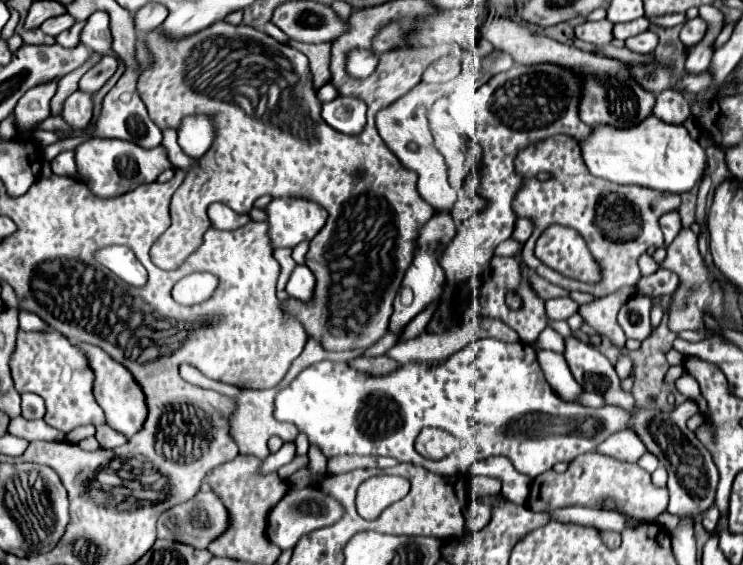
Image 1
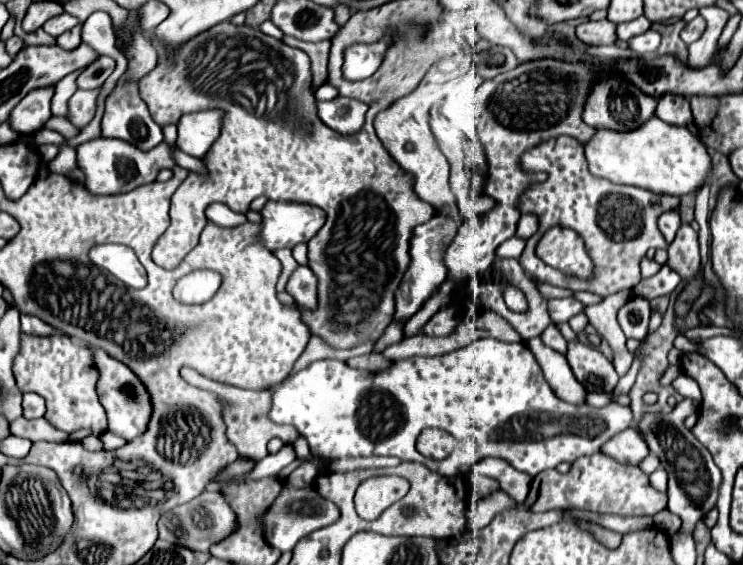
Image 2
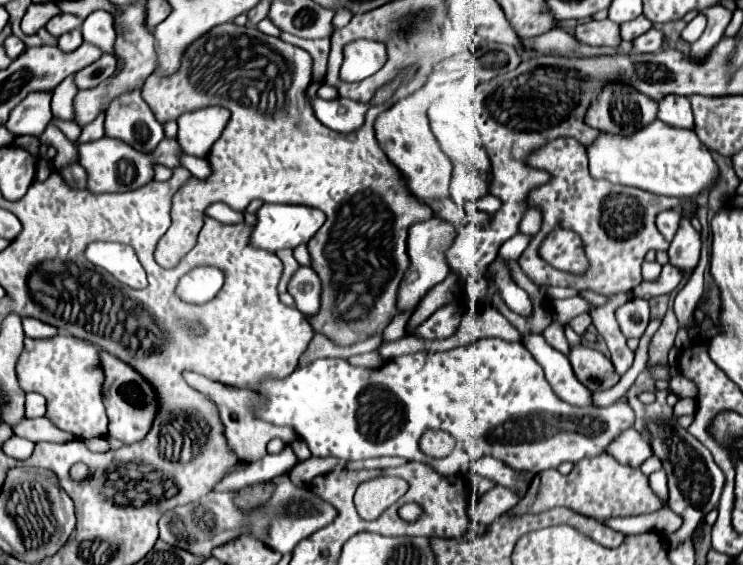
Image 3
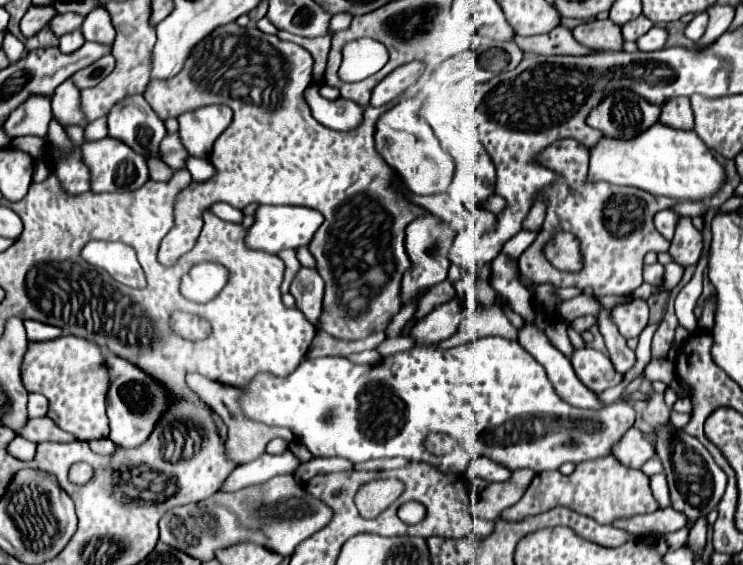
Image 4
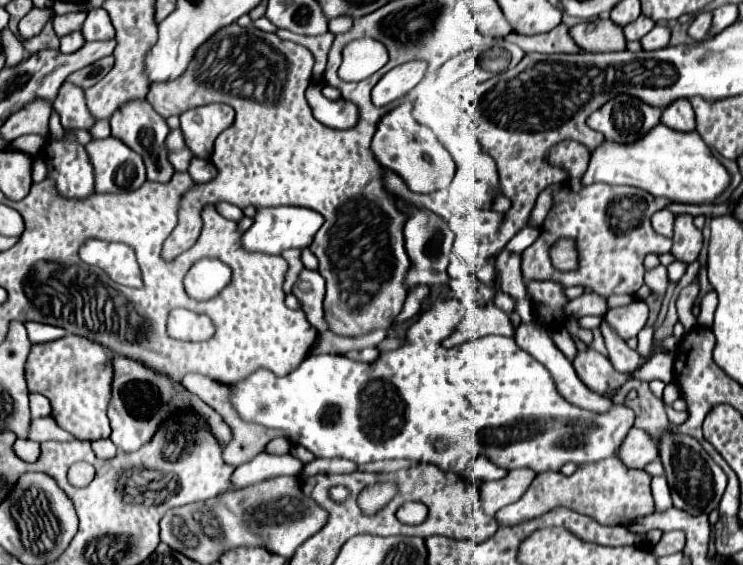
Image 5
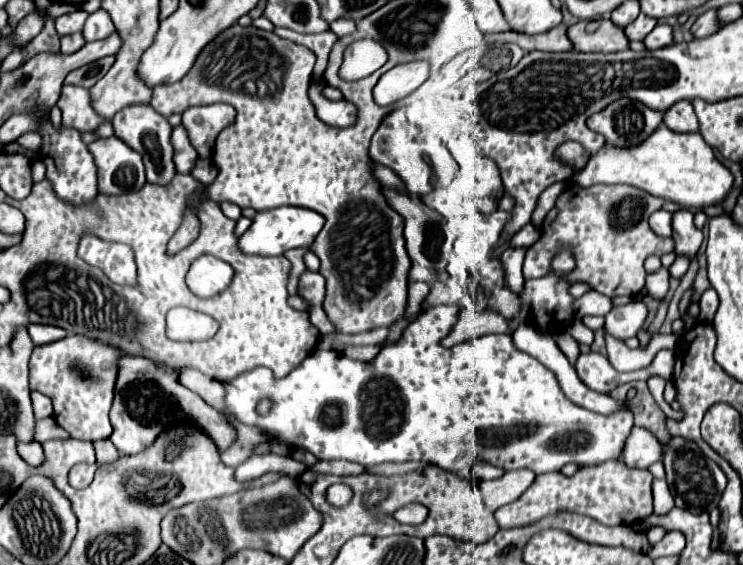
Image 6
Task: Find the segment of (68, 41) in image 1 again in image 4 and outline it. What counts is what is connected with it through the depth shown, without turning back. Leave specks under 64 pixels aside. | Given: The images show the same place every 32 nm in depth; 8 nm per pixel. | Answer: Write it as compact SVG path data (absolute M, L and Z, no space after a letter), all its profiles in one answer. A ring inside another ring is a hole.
M80 30L70 32L68 36L60 36L60 50L62 50L62 52L66 52L66 54L70 54L70 52L78 50L82 44L84 44L84 36L82 36L82 32L80 32Z

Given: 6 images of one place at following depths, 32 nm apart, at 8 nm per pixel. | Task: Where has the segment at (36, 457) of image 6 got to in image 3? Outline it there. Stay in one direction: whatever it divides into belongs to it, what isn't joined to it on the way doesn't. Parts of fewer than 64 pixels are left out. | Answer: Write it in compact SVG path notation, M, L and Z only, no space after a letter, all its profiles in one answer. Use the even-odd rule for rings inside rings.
M12 436L6 440L4 444L4 452L8 452L8 456L14 456L18 460L26 460L34 450L34 444L26 438L18 438L18 436Z

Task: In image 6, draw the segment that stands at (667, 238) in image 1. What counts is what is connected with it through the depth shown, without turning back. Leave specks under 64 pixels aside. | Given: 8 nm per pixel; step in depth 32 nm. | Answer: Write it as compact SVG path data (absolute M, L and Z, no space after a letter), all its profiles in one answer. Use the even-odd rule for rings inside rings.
M658 210L650 216L650 228L660 236L672 236L672 214Z

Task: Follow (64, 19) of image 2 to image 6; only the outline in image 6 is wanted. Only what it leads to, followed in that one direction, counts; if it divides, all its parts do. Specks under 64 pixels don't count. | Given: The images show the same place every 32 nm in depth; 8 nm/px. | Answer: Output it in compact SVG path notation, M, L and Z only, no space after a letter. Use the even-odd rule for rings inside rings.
M76 10L72 14L64 14L60 18L54 20L56 24L56 32L58 36L66 36L66 34L74 34L74 32L82 32L84 28L84 20L88 18L88 12L84 10Z

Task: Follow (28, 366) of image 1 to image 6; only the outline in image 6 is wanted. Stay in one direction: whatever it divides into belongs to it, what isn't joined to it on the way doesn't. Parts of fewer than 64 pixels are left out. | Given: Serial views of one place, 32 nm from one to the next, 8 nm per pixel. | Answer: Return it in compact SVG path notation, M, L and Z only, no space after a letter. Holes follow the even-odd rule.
M66 336L62 340L56 340L52 344L44 344L44 346L34 346L32 350L32 360L28 364L30 368L30 390L36 390L44 396L48 396L54 404L54 420L76 440L102 440L108 438L112 434L112 426L110 426L110 406L112 406L112 398L114 398L114 382L116 382L116 374L118 374L118 358L122 356L122 352L118 348L100 344L96 340L90 340L86 336Z

